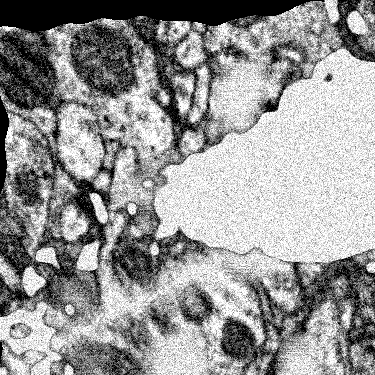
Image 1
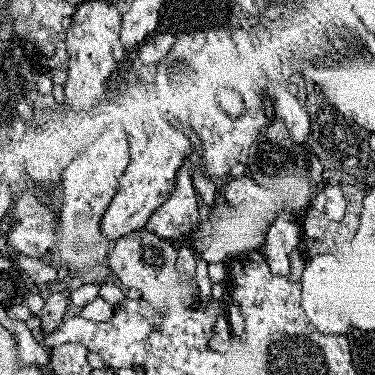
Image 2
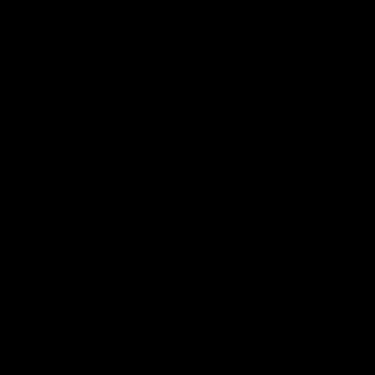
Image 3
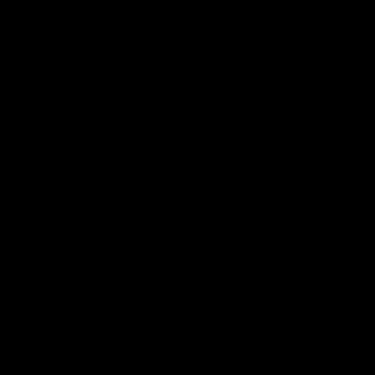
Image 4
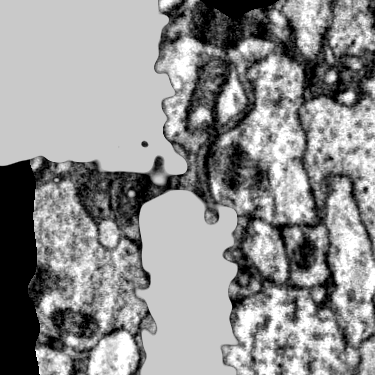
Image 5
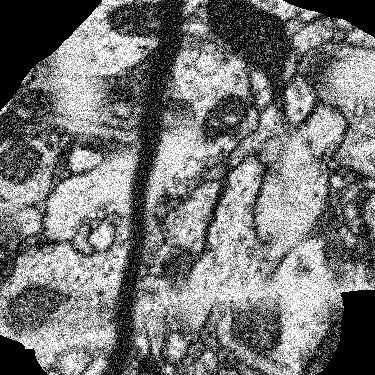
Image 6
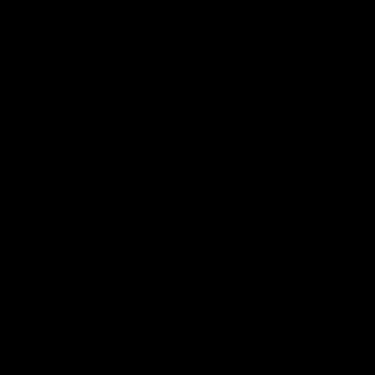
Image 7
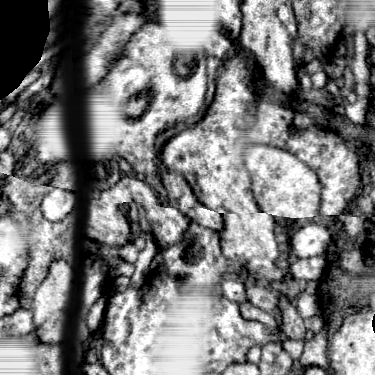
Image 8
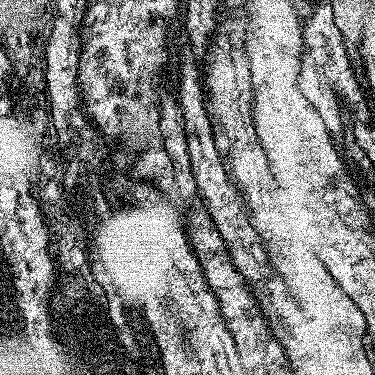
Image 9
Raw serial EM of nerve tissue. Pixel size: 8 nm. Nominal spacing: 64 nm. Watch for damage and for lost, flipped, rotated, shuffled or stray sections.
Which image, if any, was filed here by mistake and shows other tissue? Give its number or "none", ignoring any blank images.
9

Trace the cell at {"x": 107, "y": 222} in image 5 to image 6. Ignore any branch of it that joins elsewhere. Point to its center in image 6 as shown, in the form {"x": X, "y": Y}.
{"x": 82, "y": 159}

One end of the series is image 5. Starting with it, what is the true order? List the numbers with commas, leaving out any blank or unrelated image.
5, 8, 2, 1, 6

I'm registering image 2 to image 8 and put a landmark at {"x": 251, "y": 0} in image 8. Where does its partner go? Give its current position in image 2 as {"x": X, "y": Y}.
{"x": 111, "y": 2}

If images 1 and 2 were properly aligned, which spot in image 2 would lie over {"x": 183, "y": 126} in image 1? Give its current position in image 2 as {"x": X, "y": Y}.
{"x": 219, "y": 299}

